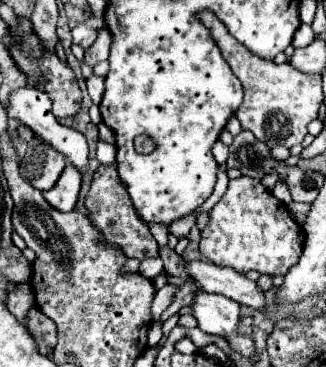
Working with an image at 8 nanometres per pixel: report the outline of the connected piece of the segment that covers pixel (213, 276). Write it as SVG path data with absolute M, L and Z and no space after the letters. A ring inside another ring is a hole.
M191 261L185 263L189 275L207 291L225 295L239 305L247 305L251 309L265 309L265 291L257 285L257 281L249 281L245 275L237 273L231 267L219 267L213 263Z

